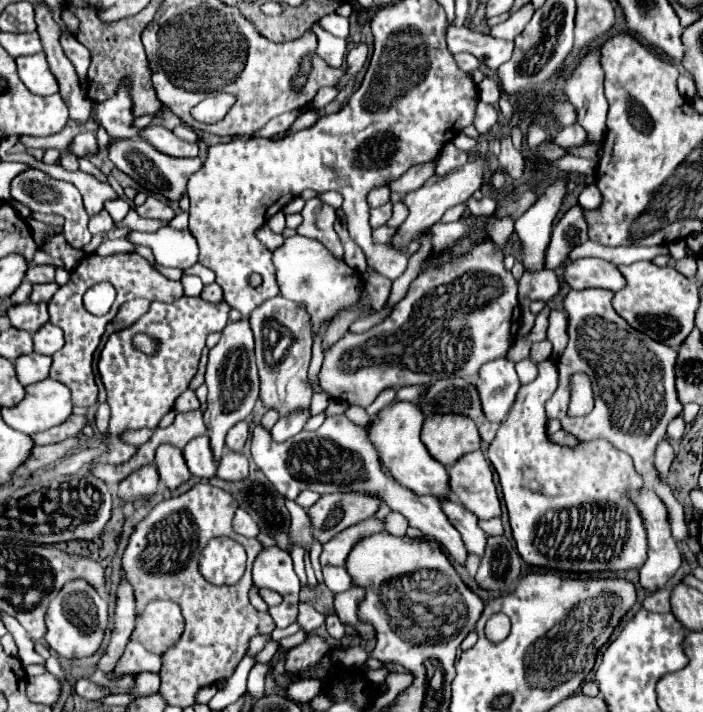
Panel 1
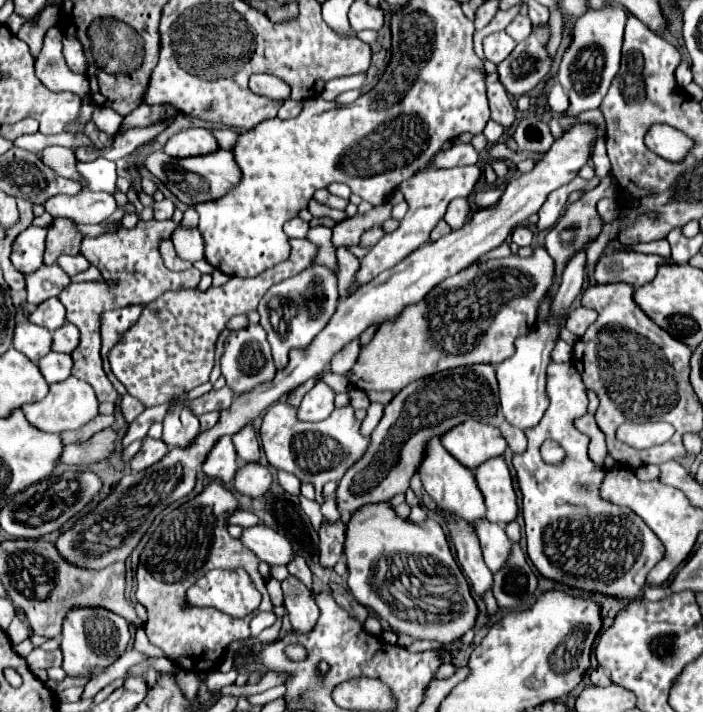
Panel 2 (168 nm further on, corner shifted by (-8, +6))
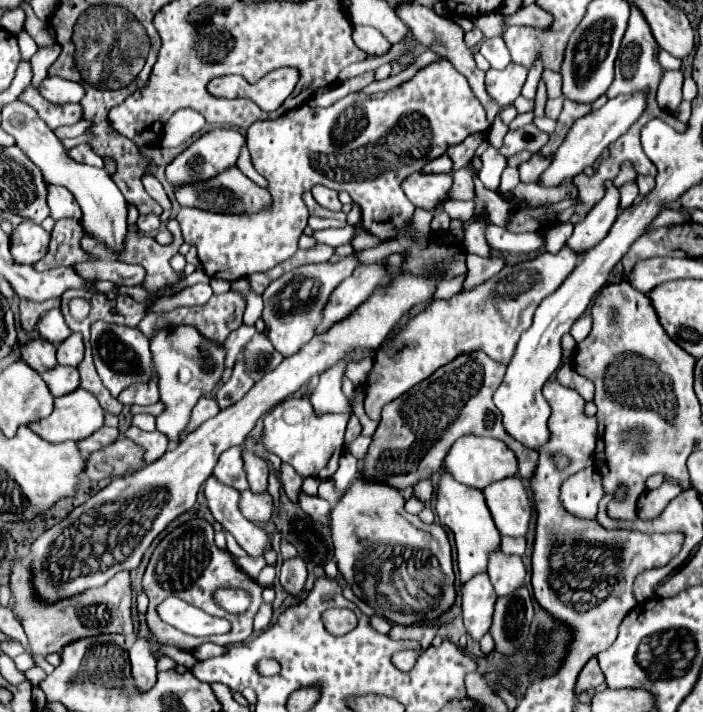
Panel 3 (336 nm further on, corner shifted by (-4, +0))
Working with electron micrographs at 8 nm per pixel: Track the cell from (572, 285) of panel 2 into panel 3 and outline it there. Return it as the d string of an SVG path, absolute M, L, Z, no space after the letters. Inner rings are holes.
M606 181L605 186L604 198L586 214L580 224L574 226L574 234L566 242L566 246L574 248L574 252L580 252L580 256L594 248L608 234L618 216L618 190L612 181Z

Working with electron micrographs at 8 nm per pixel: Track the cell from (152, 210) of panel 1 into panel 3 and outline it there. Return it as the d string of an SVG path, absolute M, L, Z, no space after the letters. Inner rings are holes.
M156 214L140 216L140 218L138 218L138 222L136 222L136 226L138 226L138 230L140 230L140 232L144 232L144 234L152 234L152 232L156 232L156 230L158 230L158 226L160 226L160 218L158 218Z

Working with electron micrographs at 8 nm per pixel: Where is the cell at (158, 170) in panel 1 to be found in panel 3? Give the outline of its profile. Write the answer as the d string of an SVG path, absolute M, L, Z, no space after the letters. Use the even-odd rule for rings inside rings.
M236 166L226 168L224 172L220 172L220 176L214 176L212 180L204 180L200 184L182 184L180 188L174 188L174 194L180 206L194 206L210 212L232 212L232 214L258 212L270 202L268 190L256 186Z

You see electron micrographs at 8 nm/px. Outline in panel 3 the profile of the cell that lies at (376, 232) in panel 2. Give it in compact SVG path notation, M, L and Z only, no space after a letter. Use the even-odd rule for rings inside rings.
M356 252L342 258L336 264L334 262L306 264L306 266L300 266L300 268L288 272L280 280L274 280L266 288L262 320L266 324L264 332L270 338L276 352L280 352L282 356L292 356L294 352L298 352L304 346L304 342L312 340L312 336L316 334L316 324L320 324L320 312L324 312L324 304L328 302L328 296L334 292L334 288L342 280L346 280L354 272L354 268L358 264L360 262L356 258ZM298 292L316 292L316 302L312 298L300 298Z

